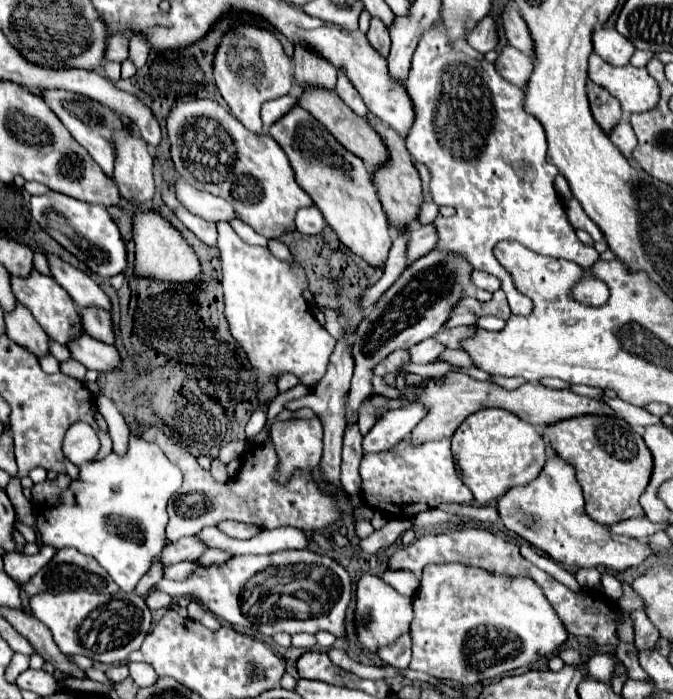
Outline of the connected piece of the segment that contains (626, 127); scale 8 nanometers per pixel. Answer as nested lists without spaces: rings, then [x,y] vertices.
[[[622,120],[622,122],[620,122],[620,128],[616,128],[616,132],[612,132],[610,140],[612,140],[612,144],[616,144],[616,148],[618,148],[628,160],[632,160],[632,152],[634,152],[634,148],[638,146],[638,140],[636,140],[636,136],[634,136],[632,126],[630,126],[628,120]]]

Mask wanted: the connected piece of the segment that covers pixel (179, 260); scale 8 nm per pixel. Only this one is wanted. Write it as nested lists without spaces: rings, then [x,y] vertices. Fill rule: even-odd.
[[[136,208],[134,214],[134,242],[136,242],[136,274],[138,276],[152,276],[156,280],[168,282],[196,282],[200,280],[200,262],[196,252],[188,246],[182,234],[164,220],[158,212]]]

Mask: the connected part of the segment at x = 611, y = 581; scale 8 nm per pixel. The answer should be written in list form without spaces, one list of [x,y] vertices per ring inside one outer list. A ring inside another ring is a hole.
[[[598,568],[598,570],[602,572],[602,586],[604,586],[604,592],[606,592],[612,600],[620,600],[620,598],[624,596],[622,584],[620,584],[612,574],[608,574],[606,568]]]

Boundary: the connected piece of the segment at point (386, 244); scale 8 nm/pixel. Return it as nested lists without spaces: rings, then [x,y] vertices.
[[[300,106],[292,108],[292,112],[284,116],[284,120],[278,120],[268,130],[268,134],[286,152],[296,182],[320,208],[338,240],[372,268],[382,268],[388,258],[392,238],[388,232],[386,212],[382,210],[376,186],[372,182],[374,170],[366,170],[364,162],[358,156],[336,142],[336,138],[308,110]]]

